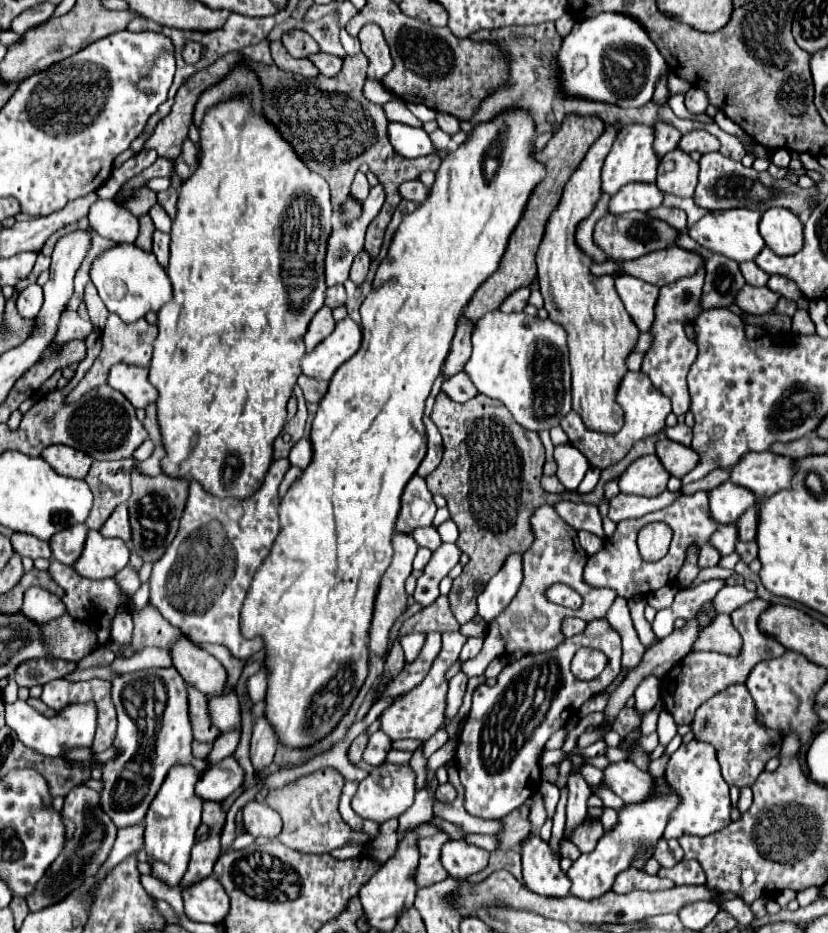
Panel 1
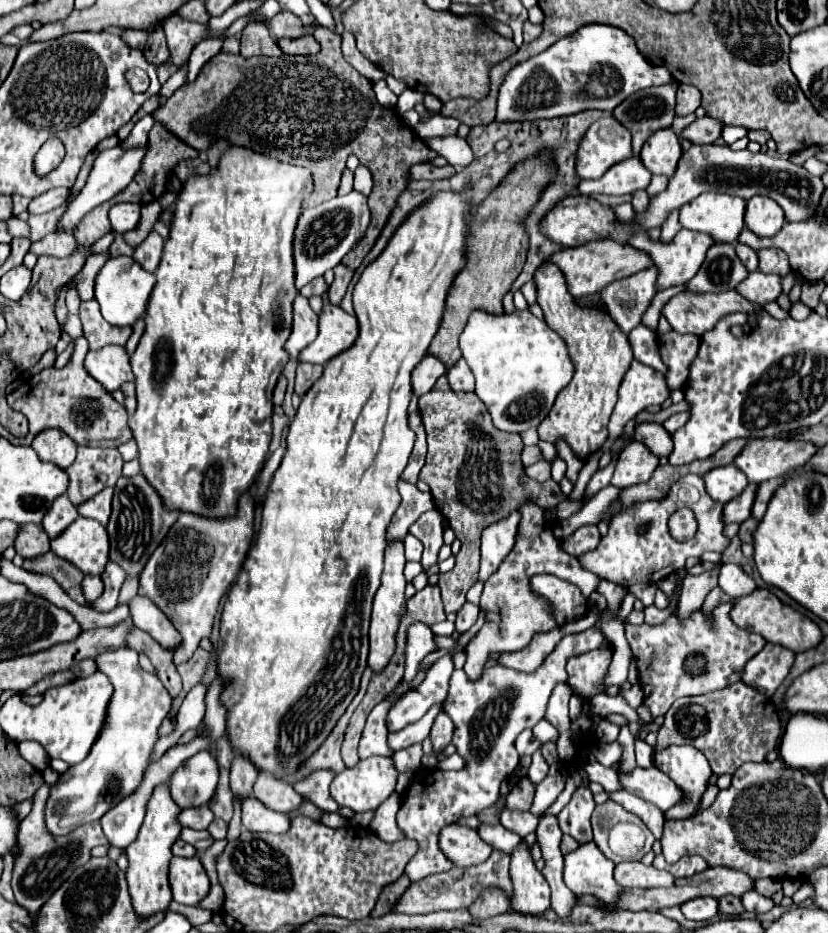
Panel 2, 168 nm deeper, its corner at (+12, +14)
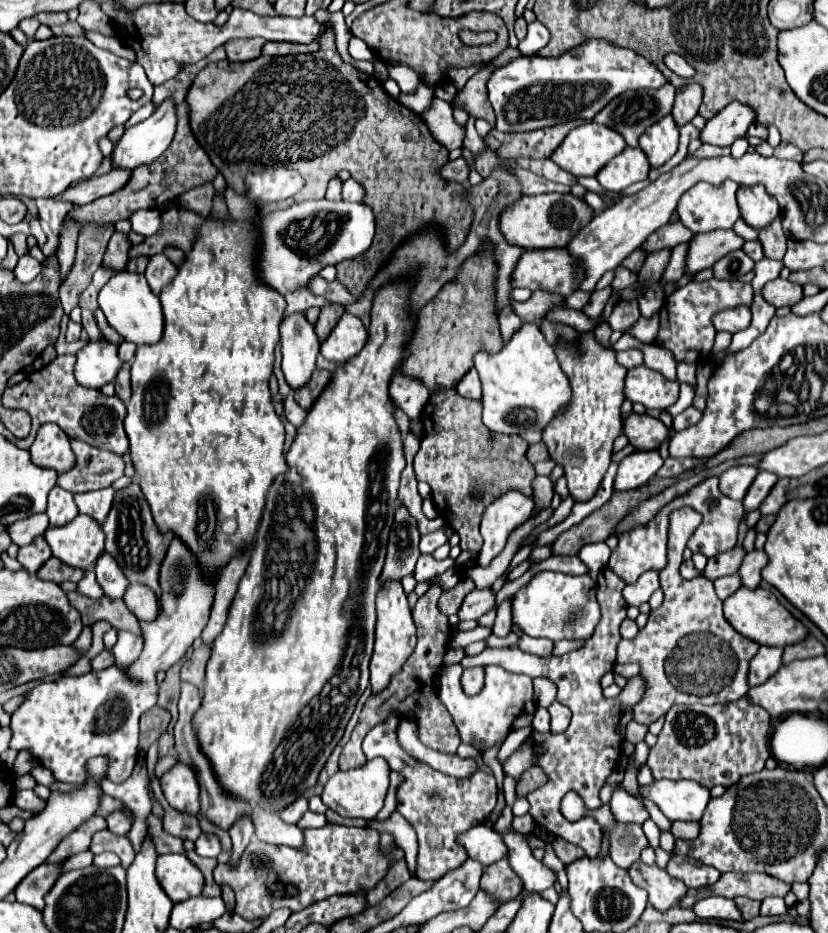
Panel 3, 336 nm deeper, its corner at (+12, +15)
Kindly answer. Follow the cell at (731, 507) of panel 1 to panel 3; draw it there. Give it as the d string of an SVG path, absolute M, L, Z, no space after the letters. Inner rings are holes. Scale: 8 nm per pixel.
M731 466L719 476L719 490L733 500L743 500L755 476L757 476L755 466Z

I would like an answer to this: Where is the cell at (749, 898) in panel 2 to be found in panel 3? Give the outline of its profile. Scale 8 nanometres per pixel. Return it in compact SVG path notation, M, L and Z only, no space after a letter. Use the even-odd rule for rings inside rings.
M767 898L761 902L761 910L759 914L761 916L769 916L769 914L785 914L787 912L787 906L783 902L783 898Z

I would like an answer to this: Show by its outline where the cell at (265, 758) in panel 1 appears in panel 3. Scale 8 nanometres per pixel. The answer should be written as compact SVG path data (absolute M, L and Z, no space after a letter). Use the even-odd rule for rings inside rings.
M245 814L239 816L239 818L235 820L235 824L231 826L229 836L231 836L231 840L233 840L233 856L231 856L231 860L237 862L239 856L243 854L243 850L247 848L251 836L253 836L253 822L251 822L251 818L247 818Z

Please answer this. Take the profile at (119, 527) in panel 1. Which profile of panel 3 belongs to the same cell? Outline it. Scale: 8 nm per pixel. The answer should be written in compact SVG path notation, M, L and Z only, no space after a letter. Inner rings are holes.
M103 488L103 490L95 490L95 492L75 494L75 504L77 504L81 514L87 514L93 520L97 520L99 524L103 524L103 520L107 518L107 514L111 510L113 494L115 494L113 488Z

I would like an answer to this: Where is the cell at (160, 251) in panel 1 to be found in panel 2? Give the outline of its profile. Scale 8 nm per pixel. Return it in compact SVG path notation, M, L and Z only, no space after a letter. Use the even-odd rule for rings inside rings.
M155 231L149 233L149 237L133 253L133 259L149 273L157 271L161 257L163 257L163 239Z

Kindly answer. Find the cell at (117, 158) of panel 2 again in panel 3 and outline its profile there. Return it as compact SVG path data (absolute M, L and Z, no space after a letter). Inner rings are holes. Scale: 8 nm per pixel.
M171 100L161 102L153 116L149 116L147 120L143 120L143 122L139 122L139 124L125 130L125 134L115 144L113 154L111 154L113 168L117 168L117 170L135 170L139 166L153 164L169 148L169 144L173 140L173 134L175 134L175 122L177 122L175 104Z

